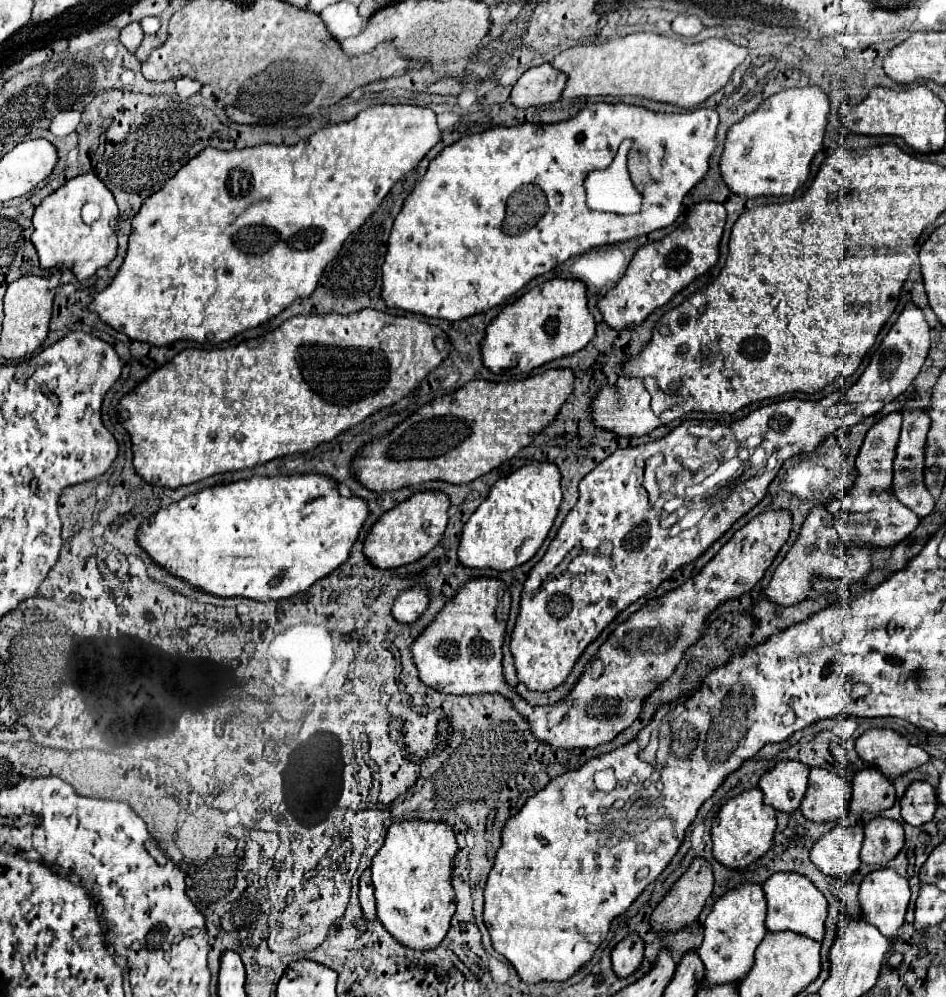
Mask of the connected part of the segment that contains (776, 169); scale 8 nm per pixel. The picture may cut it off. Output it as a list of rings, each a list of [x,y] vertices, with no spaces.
[[[818,86],[788,88],[732,124],[720,156],[720,174],[728,190],[742,198],[792,196],[806,182],[810,162],[822,148],[828,112],[828,98]]]

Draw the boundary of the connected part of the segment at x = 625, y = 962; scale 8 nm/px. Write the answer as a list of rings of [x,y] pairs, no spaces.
[[[630,934],[612,950],[612,970],[618,978],[634,974],[644,960],[644,942],[638,934]]]

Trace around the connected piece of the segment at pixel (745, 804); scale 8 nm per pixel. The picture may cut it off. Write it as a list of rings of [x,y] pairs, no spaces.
[[[752,788],[732,798],[728,804],[720,808],[718,816],[712,822],[712,842],[714,842],[712,854],[726,868],[732,870],[748,868],[768,852],[774,840],[774,830],[776,830],[776,810],[764,804],[764,796],[760,788]]]

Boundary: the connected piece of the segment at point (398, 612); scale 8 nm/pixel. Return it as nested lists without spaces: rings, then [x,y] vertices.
[[[412,586],[398,594],[398,598],[394,600],[394,606],[392,606],[392,616],[396,622],[414,624],[416,620],[422,618],[428,604],[430,604],[428,590],[422,586]]]

